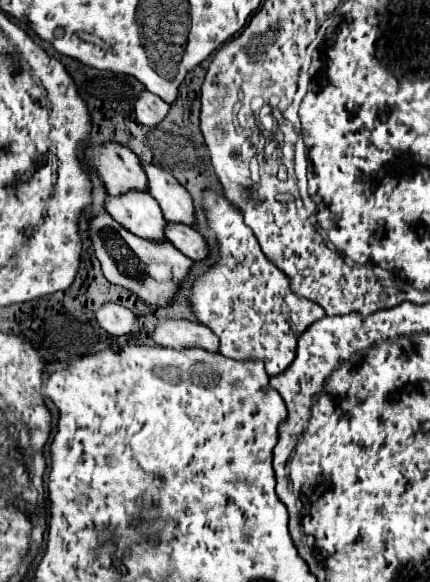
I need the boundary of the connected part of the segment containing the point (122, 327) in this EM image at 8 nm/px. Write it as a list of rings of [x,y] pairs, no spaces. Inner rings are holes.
[[[119,304],[101,306],[97,310],[97,322],[103,330],[107,330],[113,336],[129,336],[141,332],[137,316]]]

